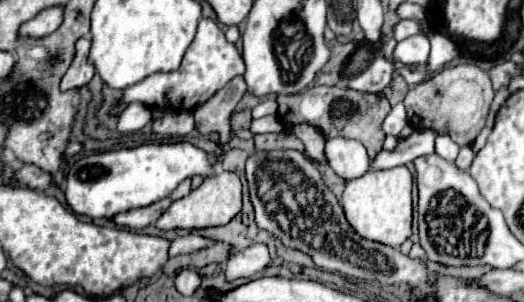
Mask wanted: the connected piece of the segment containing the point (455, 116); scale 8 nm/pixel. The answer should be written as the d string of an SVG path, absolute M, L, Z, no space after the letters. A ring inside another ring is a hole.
M459 63L455 67L445 67L431 79L413 87L405 97L405 107L409 123L415 129L431 129L435 133L447 133L459 147L467 147L475 141L487 123L489 107L495 97L489 73L477 65Z

